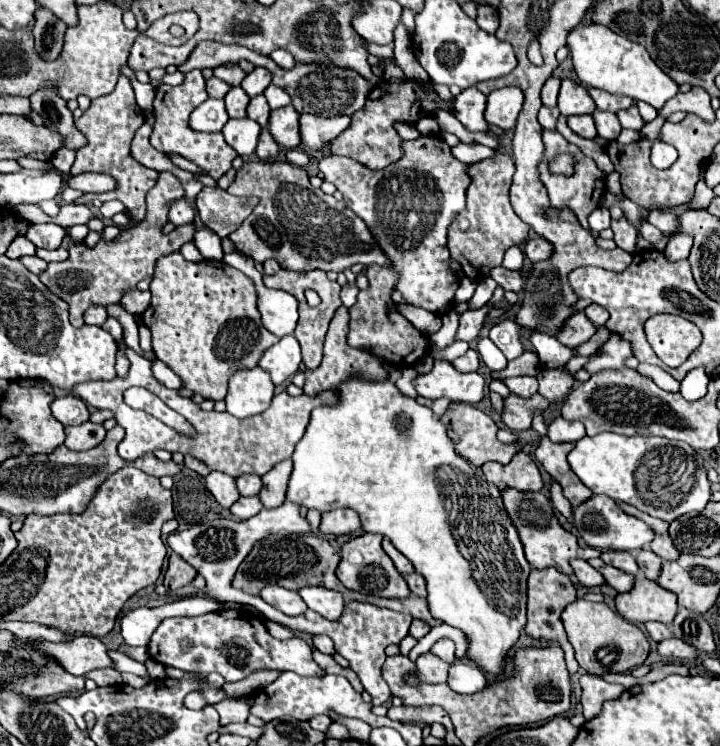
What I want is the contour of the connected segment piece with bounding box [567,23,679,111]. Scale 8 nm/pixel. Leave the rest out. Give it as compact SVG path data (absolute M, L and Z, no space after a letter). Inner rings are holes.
M591 23L573 29L567 37L567 47L573 57L575 73L579 81L587 87L597 87L609 93L627 95L635 101L645 101L657 111L665 105L667 99L679 93L679 85L657 67L657 63L647 55L647 51L639 43L621 37L603 25Z

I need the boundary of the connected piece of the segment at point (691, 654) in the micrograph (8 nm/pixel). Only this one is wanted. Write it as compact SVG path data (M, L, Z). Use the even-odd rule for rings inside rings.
M665 639L659 643L659 655L661 659L687 659L687 661L693 661L699 657L699 651L695 651L695 647L691 647L689 643L683 643L683 639Z

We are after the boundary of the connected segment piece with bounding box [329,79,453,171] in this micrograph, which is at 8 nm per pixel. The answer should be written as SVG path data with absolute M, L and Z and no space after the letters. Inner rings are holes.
M403 79L401 83L381 81L367 95L365 107L353 115L351 127L329 143L329 151L333 155L351 157L369 169L377 169L377 171L385 169L389 163L395 163L403 157L403 149L401 149L403 139L395 131L395 123L415 125L421 117L435 115L435 111L439 111L439 109L451 111L453 101L443 101L437 93L427 91L427 87L423 83L415 83L409 79Z

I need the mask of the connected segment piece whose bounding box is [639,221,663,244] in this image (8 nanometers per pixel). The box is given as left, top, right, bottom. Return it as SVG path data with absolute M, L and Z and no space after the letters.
M643 223L641 225L641 229L639 229L639 235L643 237L643 239L647 239L647 241L651 241L652 244L657 243L663 238L663 234L651 223Z

